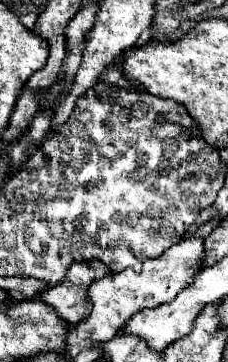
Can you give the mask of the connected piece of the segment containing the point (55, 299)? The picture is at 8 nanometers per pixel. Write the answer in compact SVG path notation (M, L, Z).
M97 259L77 261L67 269L67 275L59 285L41 291L41 299L51 305L63 321L69 325L77 323L89 313L89 305L85 303L89 283L105 277L107 273L109 269L105 269L105 265Z

